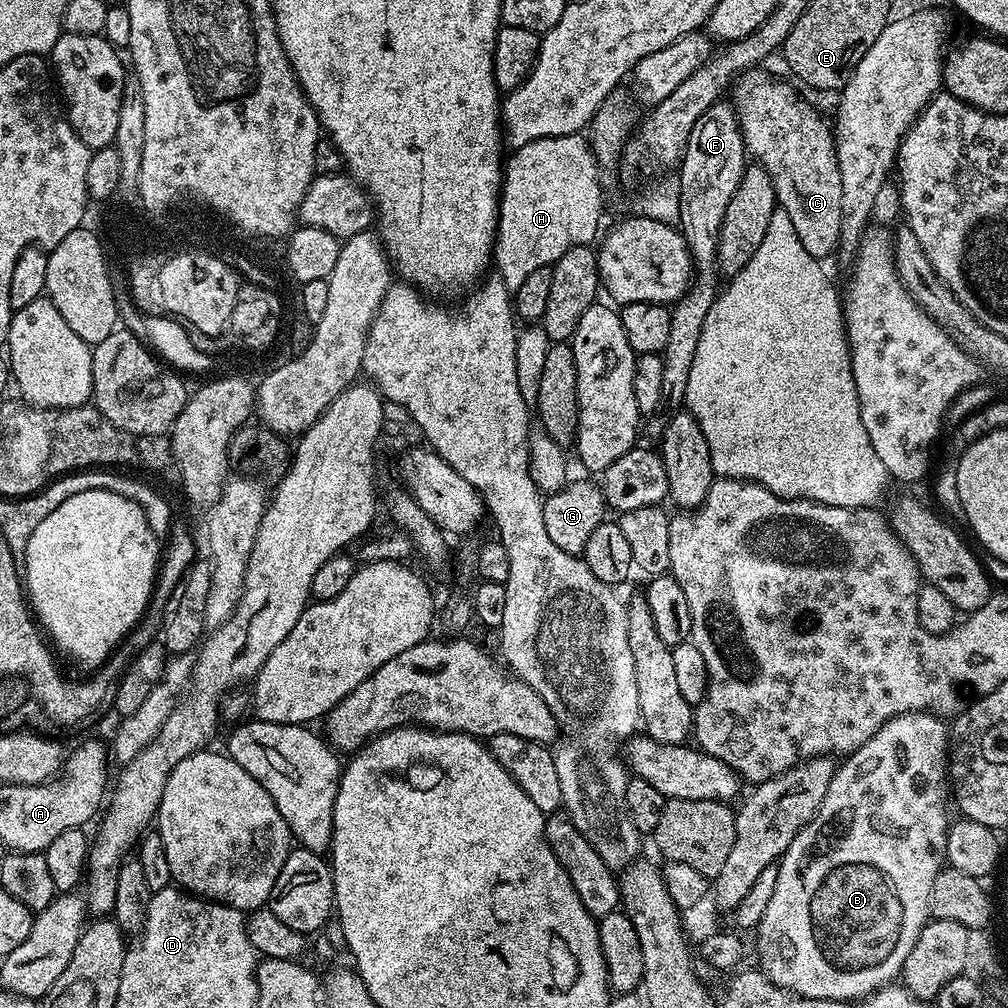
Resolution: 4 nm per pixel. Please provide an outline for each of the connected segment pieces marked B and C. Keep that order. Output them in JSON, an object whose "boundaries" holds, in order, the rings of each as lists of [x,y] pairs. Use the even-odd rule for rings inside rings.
{"boundaries":[[[[907,712],[887,720],[857,752],[847,757],[845,764],[836,769],[830,782],[830,790],[826,790],[826,798],[822,806],[814,814],[814,818],[790,842],[778,861],[778,882],[774,882],[774,895],[766,906],[766,914],[762,914],[762,922],[754,929],[756,936],[756,952],[760,955],[759,971],[769,976],[775,984],[782,986],[787,992],[806,998],[834,998],[849,1002],[863,1001],[877,992],[878,989],[891,985],[892,980],[901,975],[906,962],[906,954],[918,942],[918,934],[930,919],[930,894],[934,886],[934,878],[945,867],[946,838],[950,827],[948,812],[944,807],[950,804],[950,772],[946,765],[950,760],[950,728],[941,717],[930,712]]],[[[749,70],[740,73],[735,81],[736,100],[734,99],[736,117],[740,120],[740,129],[744,135],[744,147],[752,152],[755,159],[770,174],[776,190],[777,205],[790,214],[790,222],[794,222],[794,230],[798,230],[798,238],[802,246],[821,262],[840,247],[840,231],[842,230],[842,174],[838,170],[834,132],[824,125],[824,120],[787,84],[776,81],[764,70]]]]}

